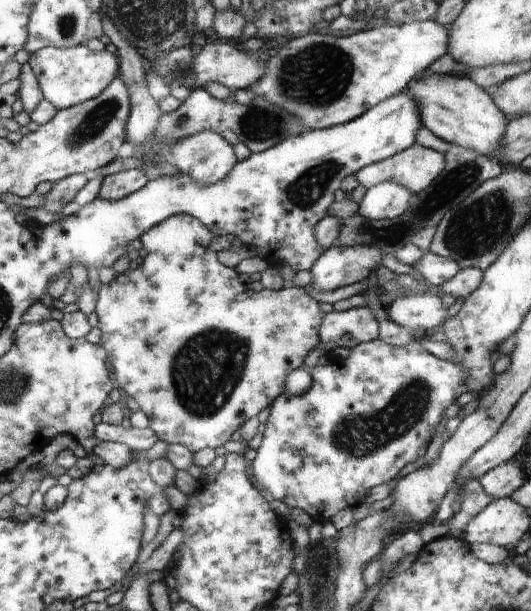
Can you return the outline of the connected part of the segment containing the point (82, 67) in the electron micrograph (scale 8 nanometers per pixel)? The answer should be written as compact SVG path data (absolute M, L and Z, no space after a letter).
M85 44L70 48L44 47L33 52L29 57L32 77L39 84L43 98L49 100L56 110L65 109L98 96L112 81L119 78L119 60L116 54L90 50Z

